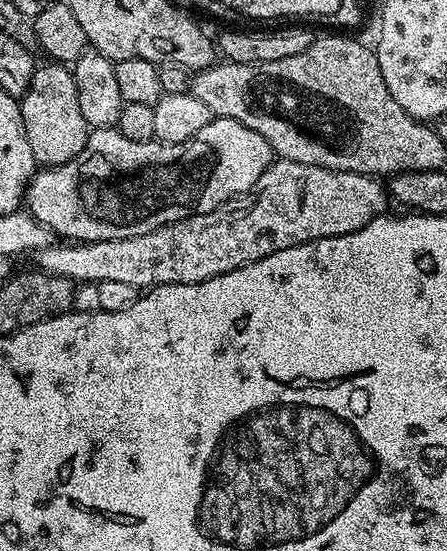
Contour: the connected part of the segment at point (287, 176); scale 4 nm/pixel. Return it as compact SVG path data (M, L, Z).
M277 158L268 170L260 174L259 181L247 195L236 195L230 201L218 205L210 213L191 215L177 223L154 229L125 239L103 239L97 243L73 242L68 247L53 245L39 256L39 266L49 275L62 275L77 284L123 281L137 289L161 287L167 283L200 283L203 279L230 273L247 263L266 257L275 251L293 247L299 243L309 243L315 239L325 239L335 235L345 235L373 217L389 210L390 196L375 178L358 173L331 171L314 165L302 165L298 161Z

